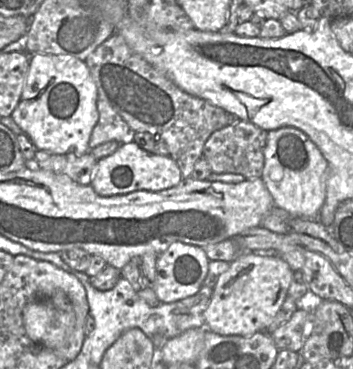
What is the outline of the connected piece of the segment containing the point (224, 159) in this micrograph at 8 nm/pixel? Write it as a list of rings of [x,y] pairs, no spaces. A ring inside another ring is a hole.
[[[241,121],[215,131],[206,141],[203,158],[208,162],[214,174],[240,174],[246,179],[262,177],[264,167],[264,149],[268,131],[253,123]]]

